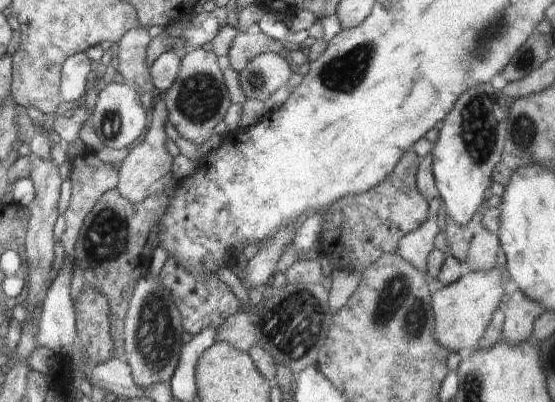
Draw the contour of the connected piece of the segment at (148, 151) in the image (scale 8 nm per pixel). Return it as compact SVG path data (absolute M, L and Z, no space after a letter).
M161 99L151 107L152 126L145 133L145 140L134 146L122 163L119 164L119 178L115 189L121 193L121 196L124 196L132 203L143 200L147 196L147 188L171 170L171 162L173 162L174 158L169 156L169 152L165 148L167 136L165 136L165 130L163 130L168 109L165 108L165 103L166 99Z

